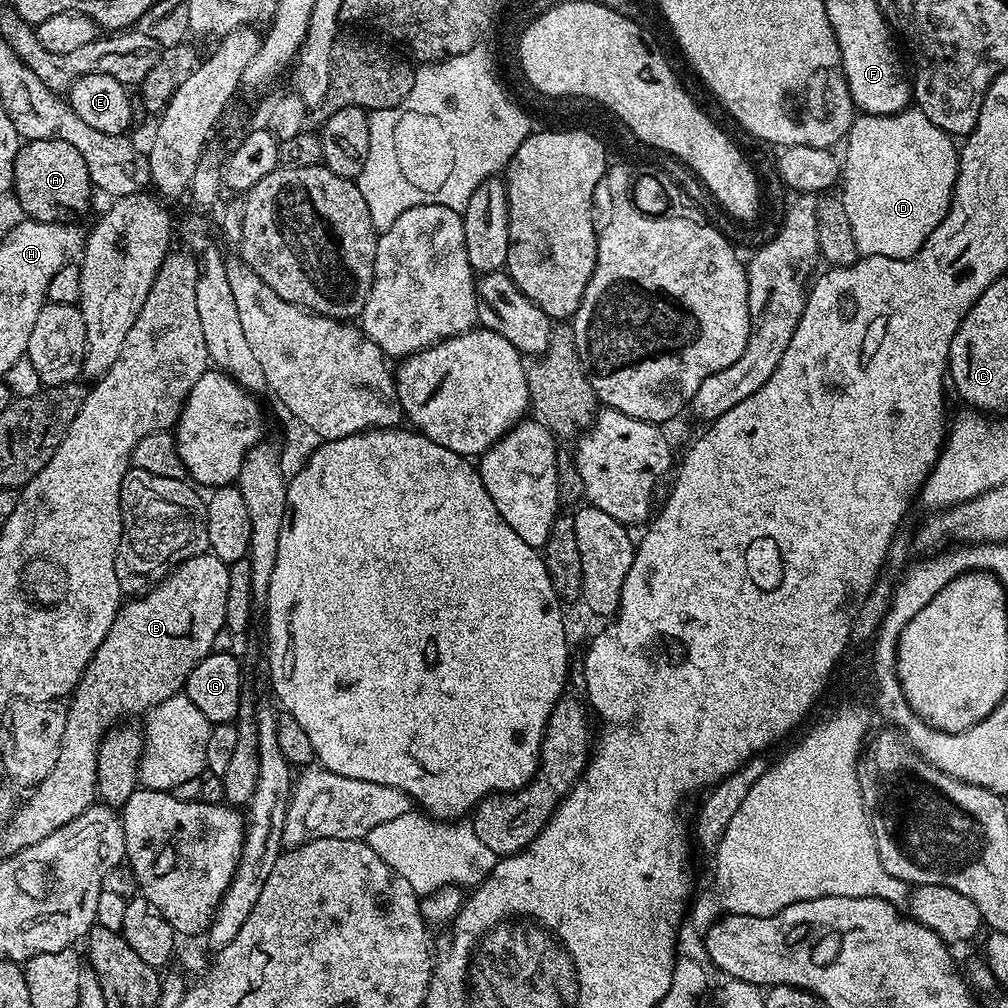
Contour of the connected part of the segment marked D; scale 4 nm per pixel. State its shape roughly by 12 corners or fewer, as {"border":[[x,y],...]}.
{"border":[[919,108],[857,115],[857,253],[909,260],[948,213],[957,141]]}

